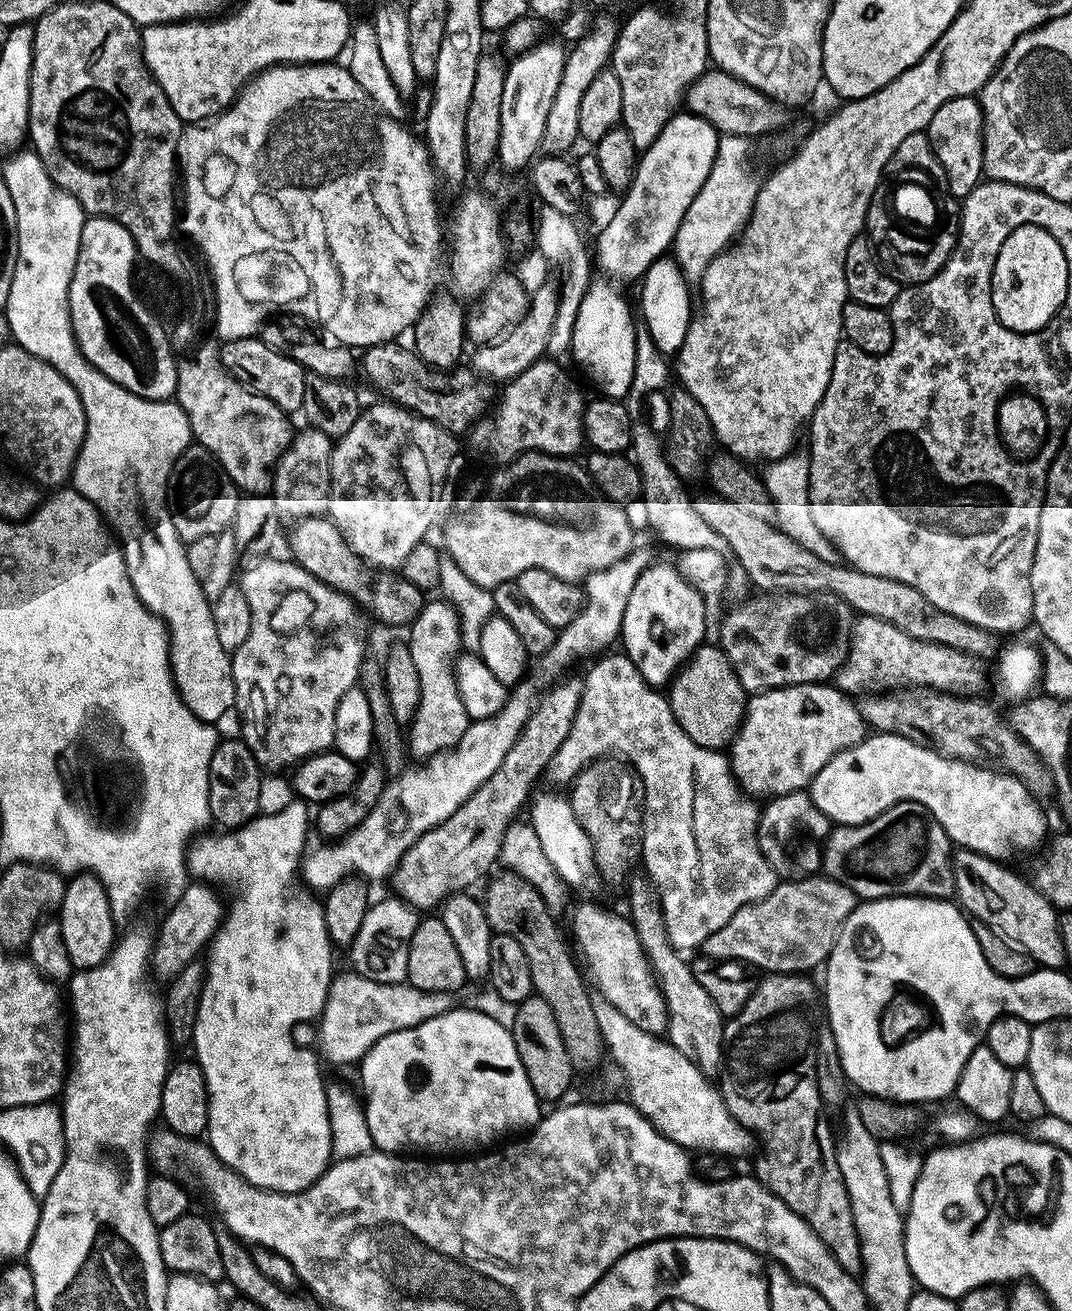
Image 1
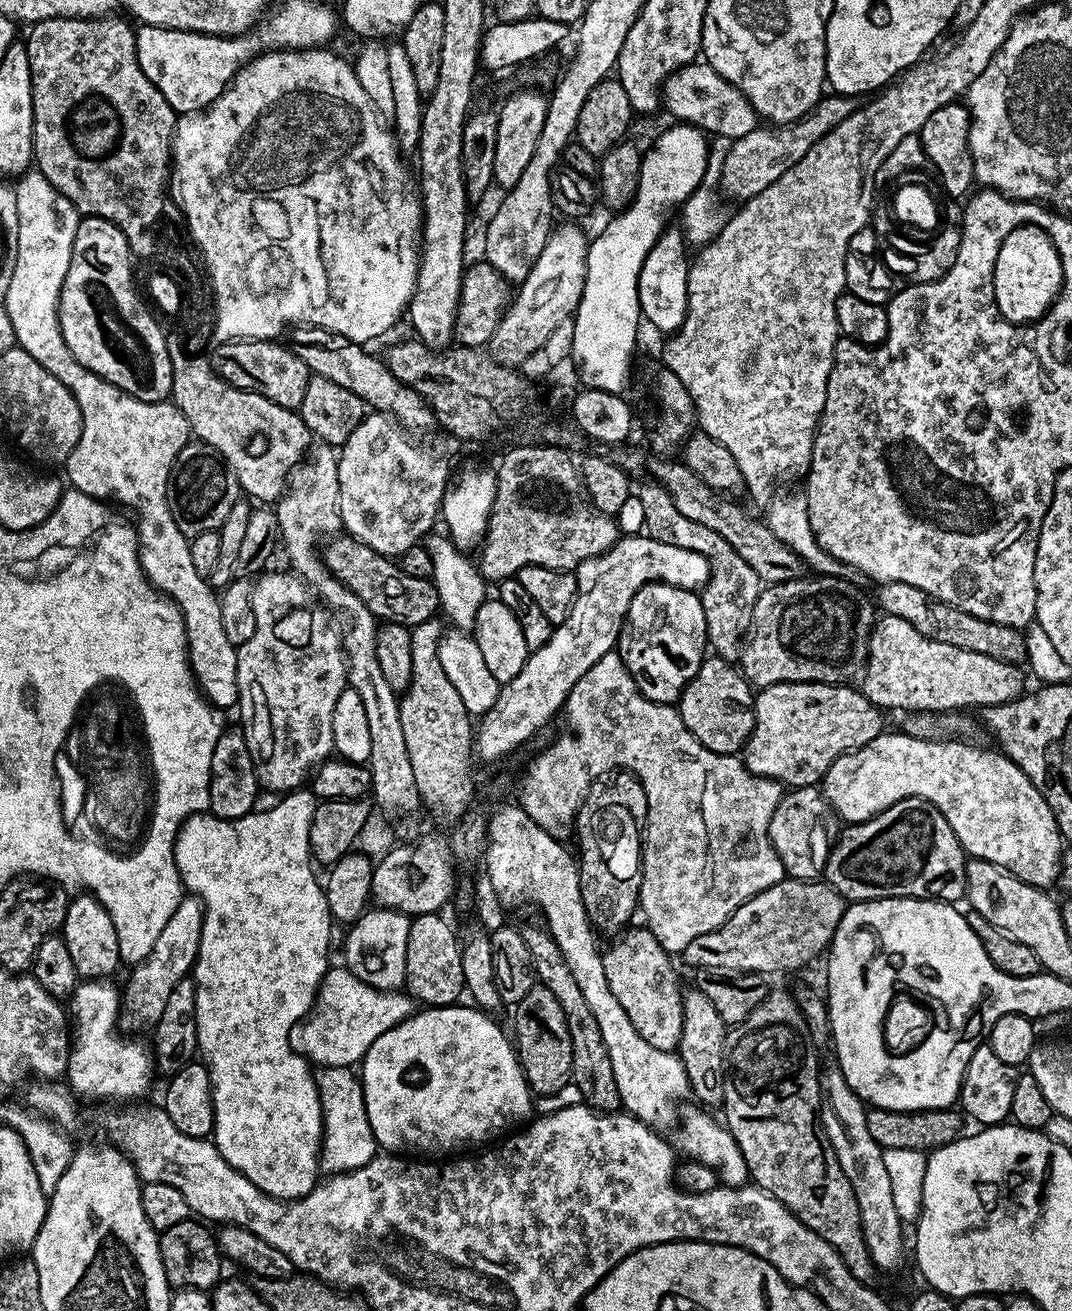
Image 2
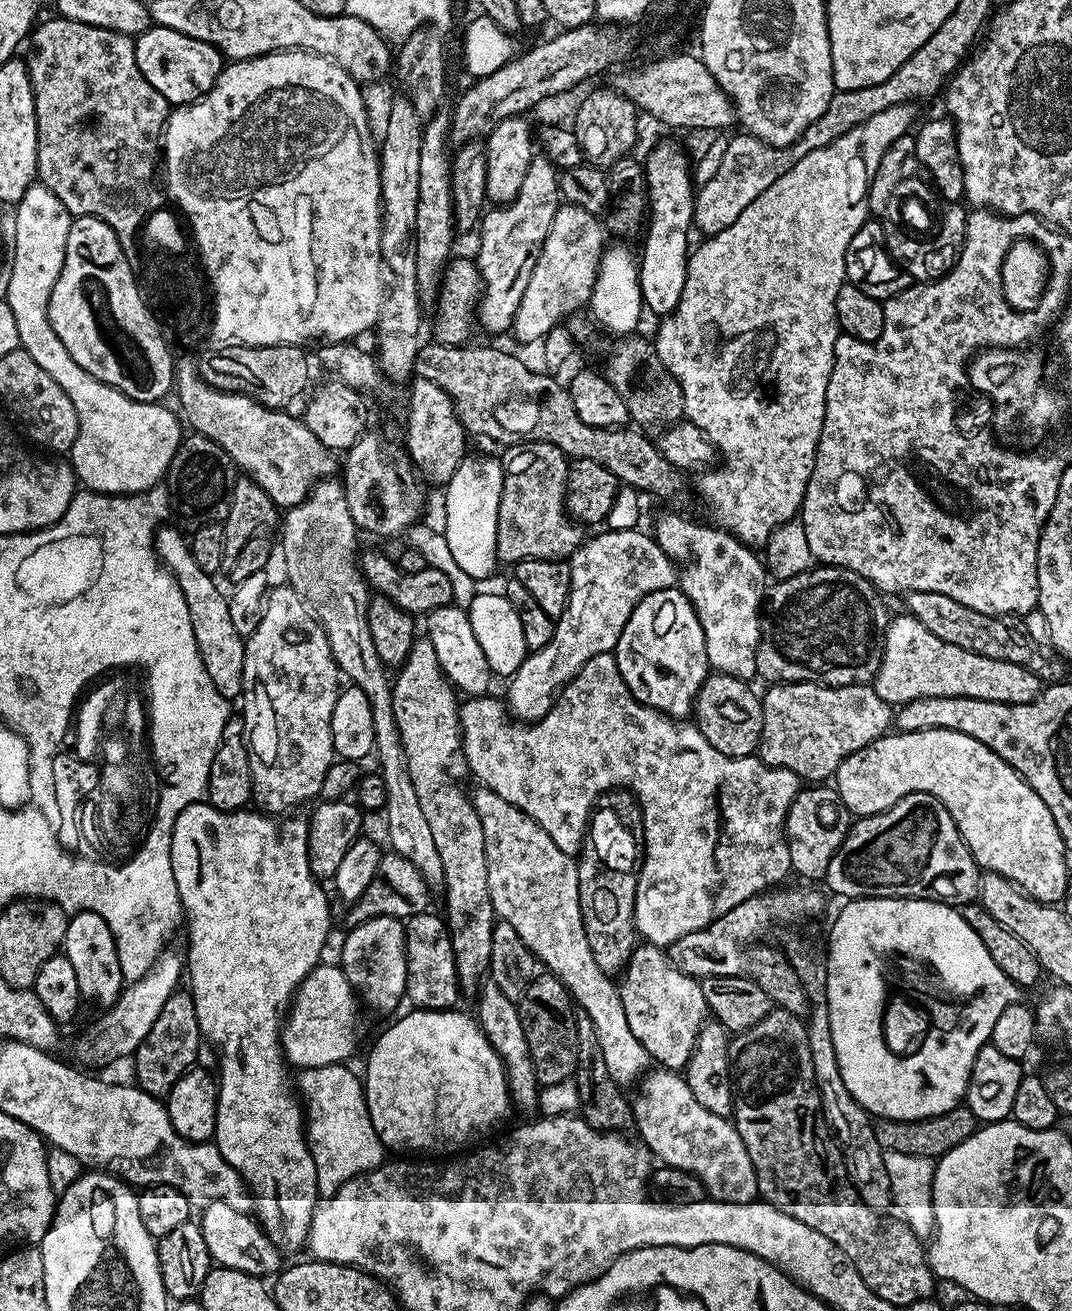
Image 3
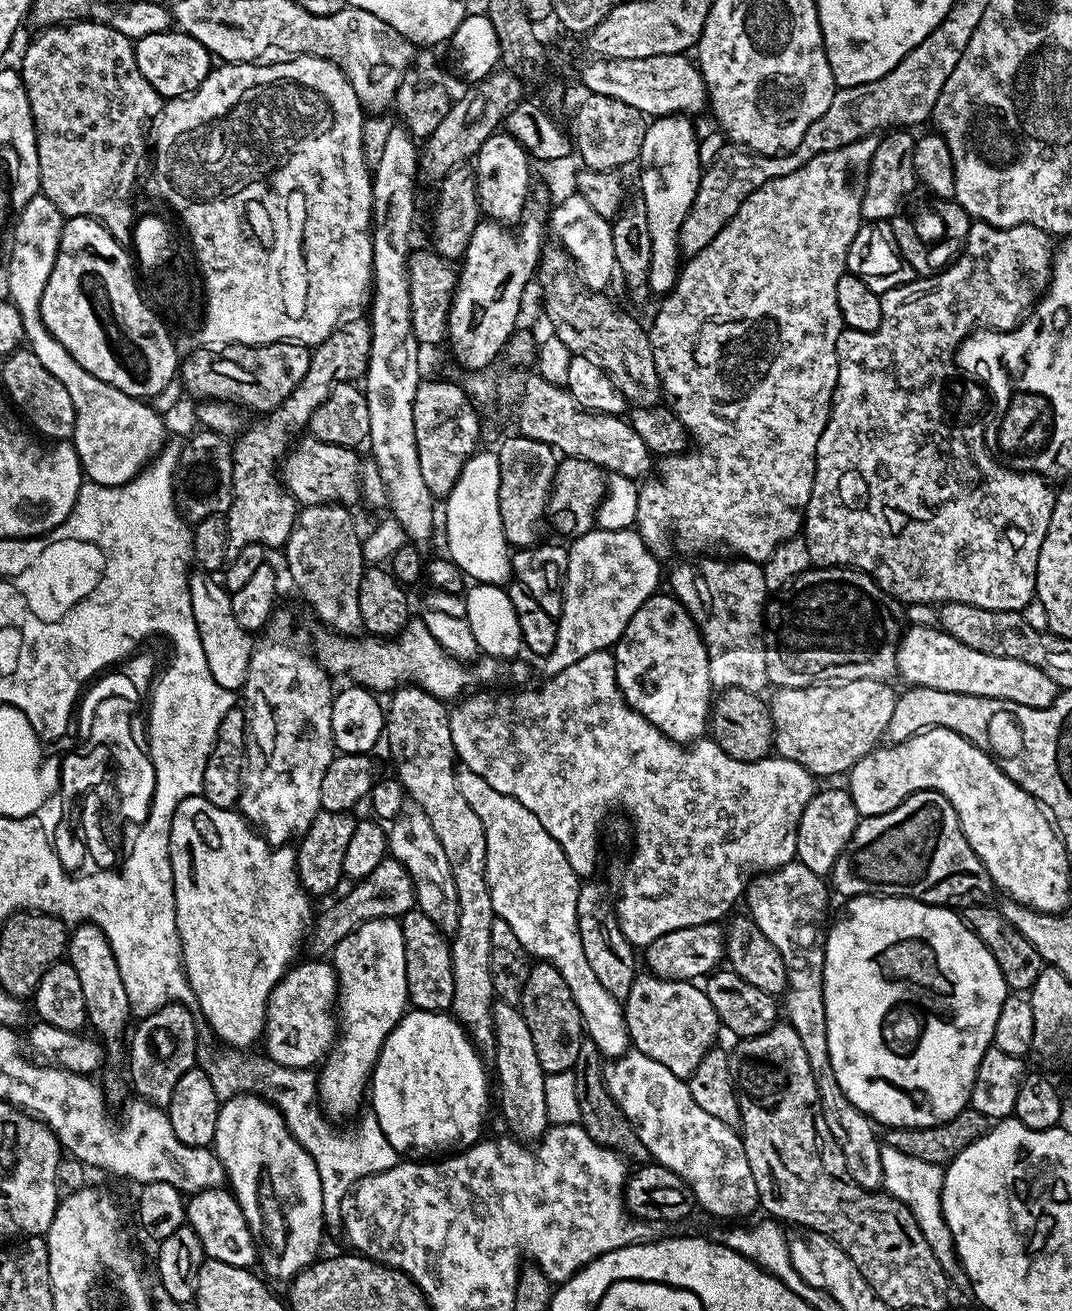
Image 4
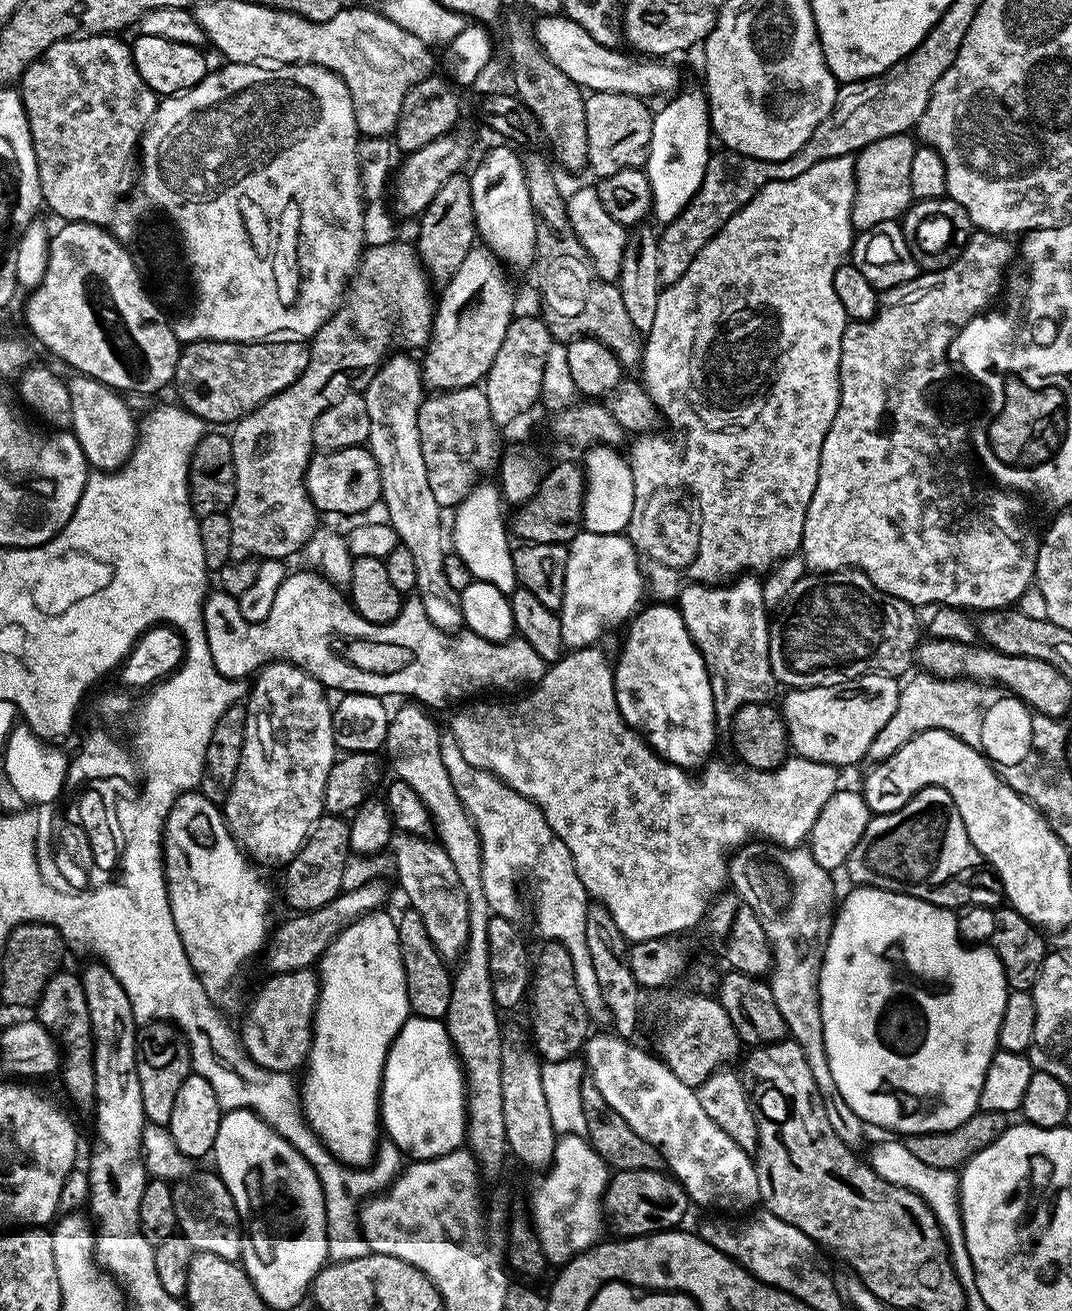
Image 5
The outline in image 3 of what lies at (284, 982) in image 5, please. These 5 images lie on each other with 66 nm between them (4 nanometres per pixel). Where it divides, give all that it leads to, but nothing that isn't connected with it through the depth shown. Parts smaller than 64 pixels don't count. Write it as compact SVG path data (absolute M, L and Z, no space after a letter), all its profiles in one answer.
M336 962L317 964L296 989L282 1024L280 1047L287 1063L302 1069L351 1061L360 1044L360 1008L361 1001L346 978L343 967Z

